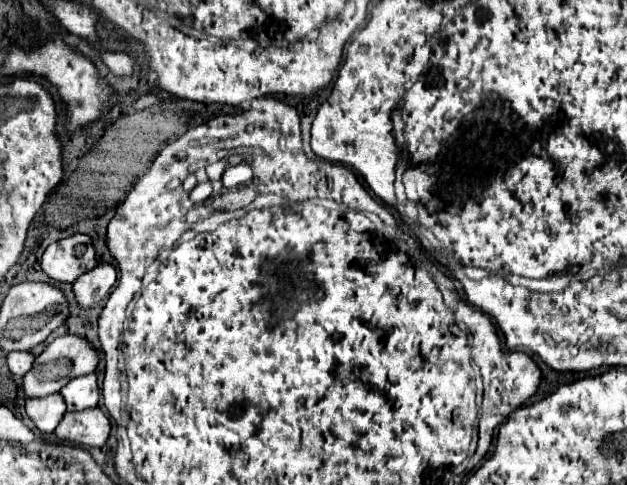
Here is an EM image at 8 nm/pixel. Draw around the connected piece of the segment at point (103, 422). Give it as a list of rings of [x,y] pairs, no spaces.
[[[100,407],[66,413],[54,433],[60,441],[70,441],[80,447],[102,447],[110,435],[110,421]]]

